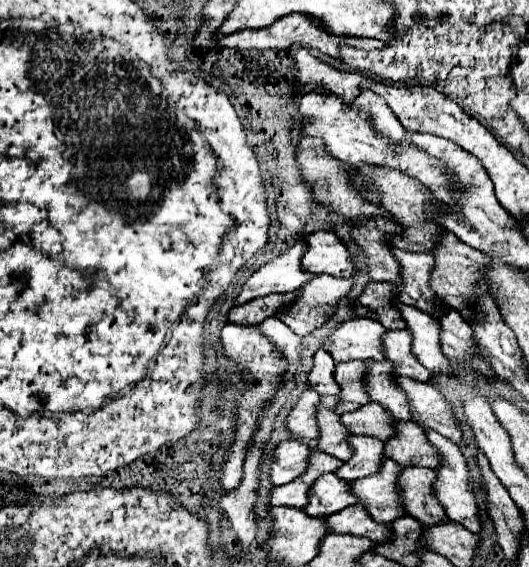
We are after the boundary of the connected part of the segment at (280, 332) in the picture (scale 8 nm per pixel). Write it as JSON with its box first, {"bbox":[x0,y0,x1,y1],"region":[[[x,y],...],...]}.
{"bbox":[257,317,303,375],"region":[[[267,317],[257,325],[257,331],[261,331],[277,349],[289,347],[289,375],[303,373],[299,355],[301,355],[301,337],[297,337],[285,323],[281,323],[277,317]]]}

